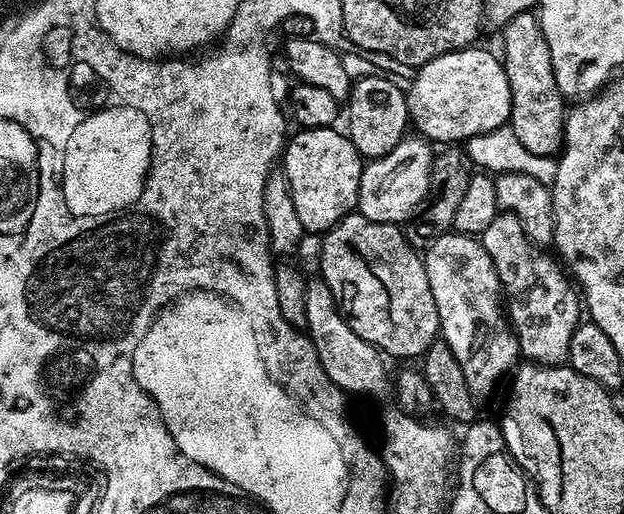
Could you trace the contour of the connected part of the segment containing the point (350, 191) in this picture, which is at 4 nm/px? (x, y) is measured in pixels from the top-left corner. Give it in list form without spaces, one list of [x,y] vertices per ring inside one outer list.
[[[336,127],[331,128],[306,128],[298,131],[298,136],[288,141],[283,149],[283,171],[289,180],[291,198],[295,202],[295,214],[299,214],[299,222],[303,222],[306,233],[324,234],[334,228],[344,216],[350,215],[357,207],[359,182],[363,158],[355,150],[344,131],[337,132]]]

